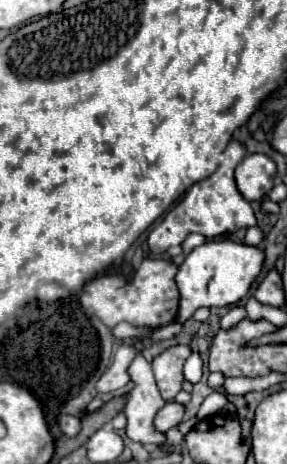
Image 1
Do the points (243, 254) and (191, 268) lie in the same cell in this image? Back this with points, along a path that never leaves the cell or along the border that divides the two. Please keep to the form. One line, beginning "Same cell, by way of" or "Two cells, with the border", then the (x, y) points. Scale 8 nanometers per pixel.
Same cell, by way of (194, 265)

